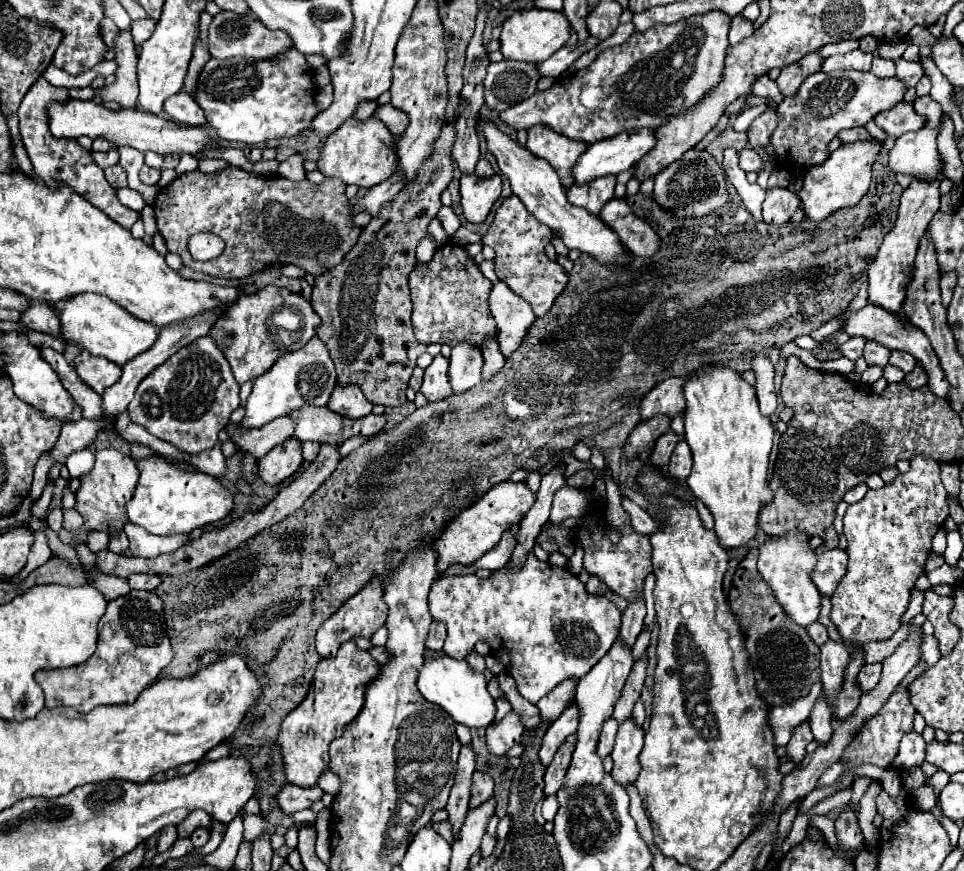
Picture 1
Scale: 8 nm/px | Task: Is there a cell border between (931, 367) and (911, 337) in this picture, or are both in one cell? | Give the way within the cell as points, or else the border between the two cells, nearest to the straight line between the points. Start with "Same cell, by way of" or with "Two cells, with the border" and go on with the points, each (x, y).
Same cell, by way of (920, 352)

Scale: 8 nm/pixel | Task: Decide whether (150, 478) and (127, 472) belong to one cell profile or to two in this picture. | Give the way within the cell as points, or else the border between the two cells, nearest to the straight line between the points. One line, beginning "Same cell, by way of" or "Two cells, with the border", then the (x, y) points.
Two cells, with the border (130, 523), (126, 505), (134, 496), (140, 476), (140, 469), (137, 468), (136, 461)

